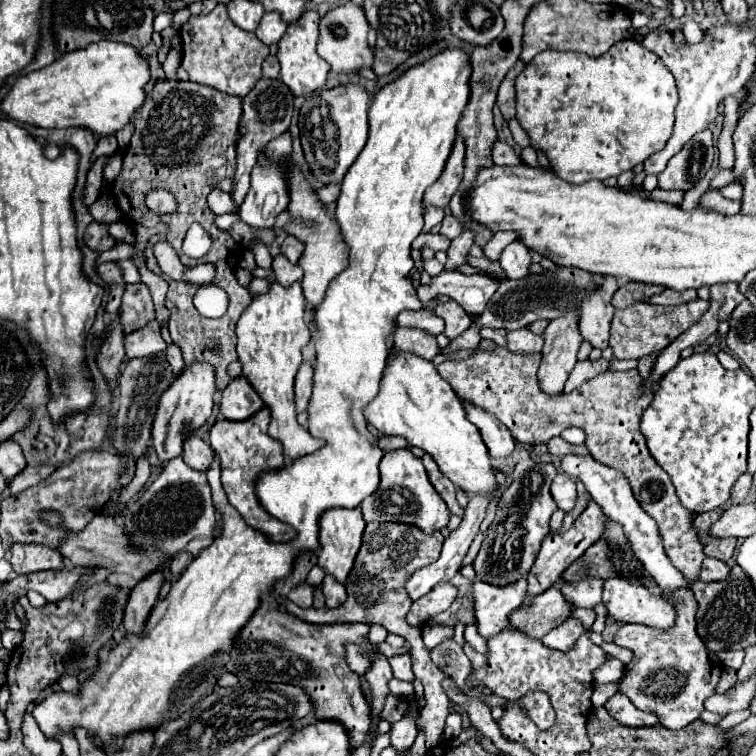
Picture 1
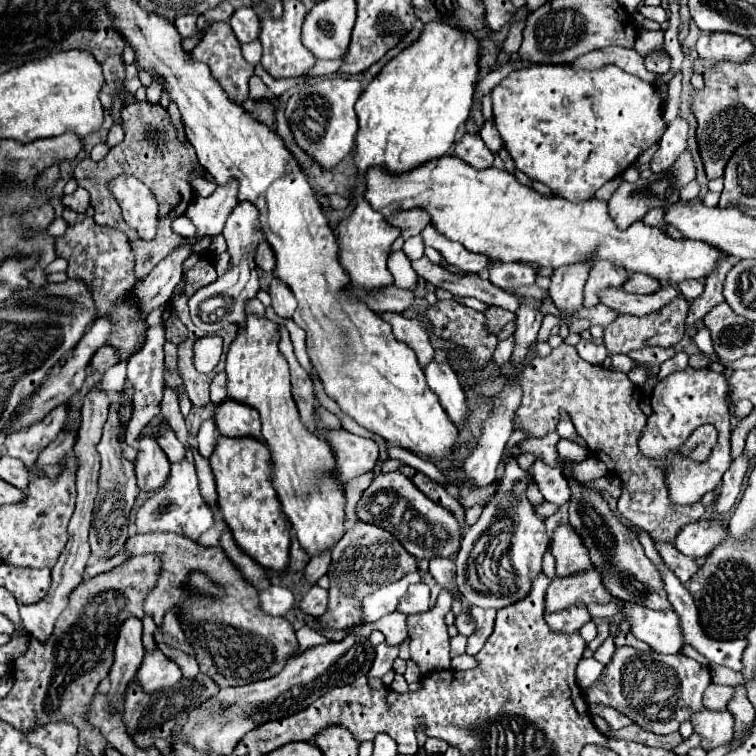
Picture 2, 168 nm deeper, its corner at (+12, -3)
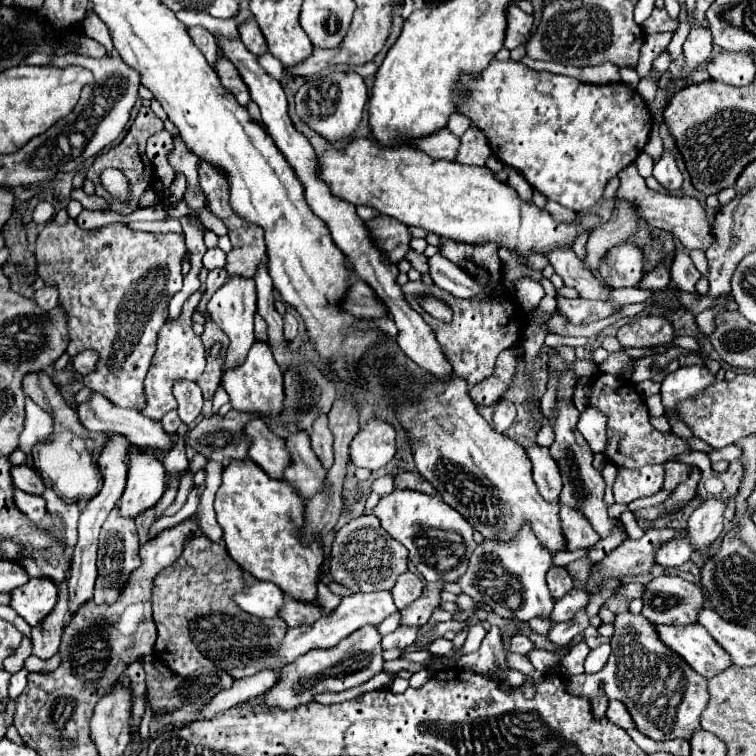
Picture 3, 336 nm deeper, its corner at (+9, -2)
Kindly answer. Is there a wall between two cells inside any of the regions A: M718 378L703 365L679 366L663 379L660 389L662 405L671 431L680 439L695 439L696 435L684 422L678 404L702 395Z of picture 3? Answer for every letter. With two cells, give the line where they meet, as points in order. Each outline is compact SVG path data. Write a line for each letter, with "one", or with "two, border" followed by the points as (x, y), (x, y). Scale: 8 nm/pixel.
A: one

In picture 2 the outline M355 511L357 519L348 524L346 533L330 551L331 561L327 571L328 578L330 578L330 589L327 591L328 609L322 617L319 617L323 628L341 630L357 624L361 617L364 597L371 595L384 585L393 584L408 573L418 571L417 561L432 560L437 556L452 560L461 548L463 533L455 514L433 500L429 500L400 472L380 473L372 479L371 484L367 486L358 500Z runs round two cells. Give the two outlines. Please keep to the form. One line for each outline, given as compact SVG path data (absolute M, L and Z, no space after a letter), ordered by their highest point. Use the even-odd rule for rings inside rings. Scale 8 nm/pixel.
M400 472L380 473L371 480L355 507L357 521L367 522L390 532L416 561L440 558L455 559L461 548L461 524L453 512L436 504Z
M350 522L346 533L334 544L327 571L330 578L328 609L319 617L323 628L344 629L359 622L362 599L384 585L393 584L404 575L418 571L416 557L408 554L402 544L390 532L367 522Z

